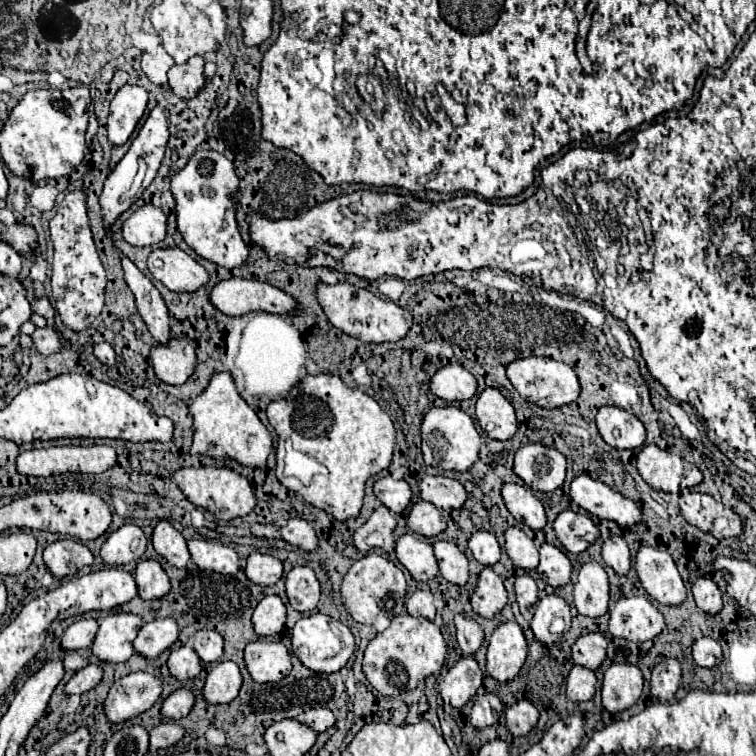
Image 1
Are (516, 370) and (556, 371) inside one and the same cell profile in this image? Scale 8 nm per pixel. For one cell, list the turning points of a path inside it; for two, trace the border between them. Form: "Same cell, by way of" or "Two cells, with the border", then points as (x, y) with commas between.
Same cell, by way of (536, 366)

